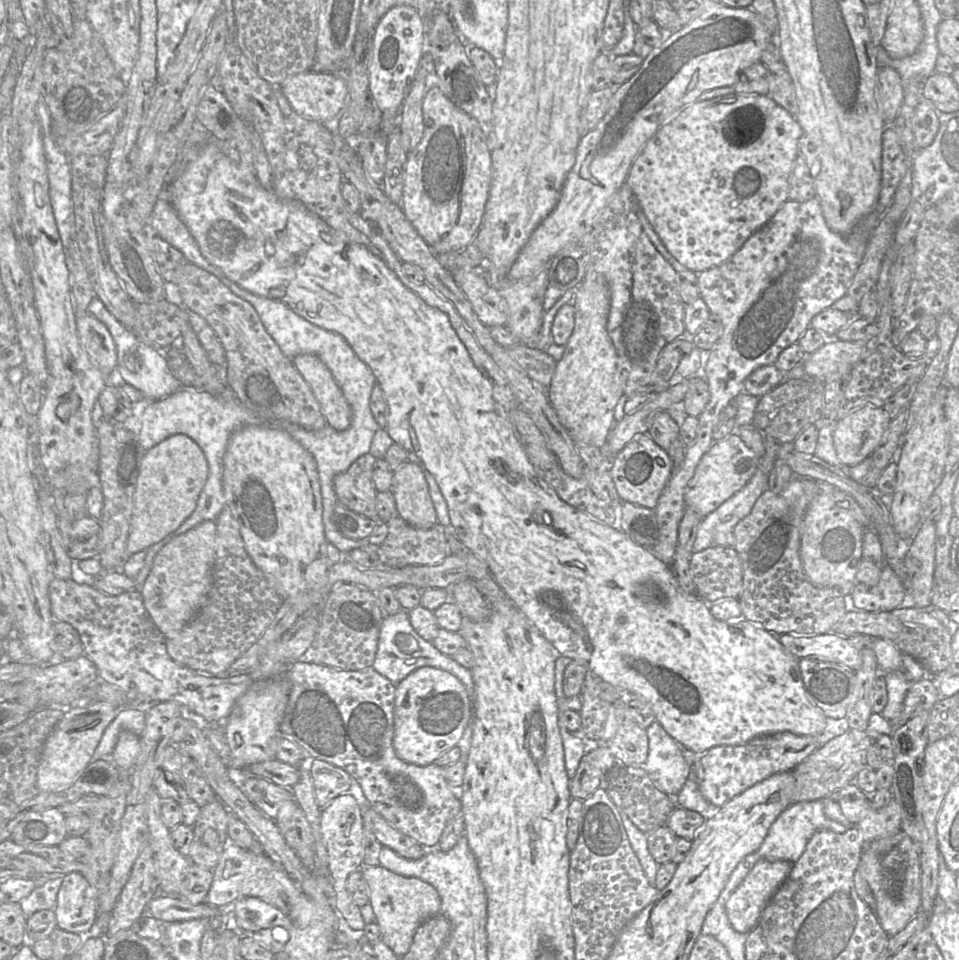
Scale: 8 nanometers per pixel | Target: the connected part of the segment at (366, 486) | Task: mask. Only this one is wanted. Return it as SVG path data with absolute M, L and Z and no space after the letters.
M369 452L360 456L347 471L335 476L333 485L339 503L359 515L378 521L377 491L372 481L375 461Z

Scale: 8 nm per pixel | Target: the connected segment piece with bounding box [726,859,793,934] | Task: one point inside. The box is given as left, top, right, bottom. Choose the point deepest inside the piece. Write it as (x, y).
(744, 908)

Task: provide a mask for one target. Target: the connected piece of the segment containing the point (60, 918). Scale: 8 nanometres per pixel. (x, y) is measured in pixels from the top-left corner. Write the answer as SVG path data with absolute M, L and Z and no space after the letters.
M78 872L64 876L54 907L57 927L79 935L86 934L97 918L97 896Z

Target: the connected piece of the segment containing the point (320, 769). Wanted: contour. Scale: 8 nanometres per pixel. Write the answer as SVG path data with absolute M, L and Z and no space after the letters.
M313 759L309 773L314 786L314 796L320 809L324 809L332 800L346 794L354 779L341 768Z

